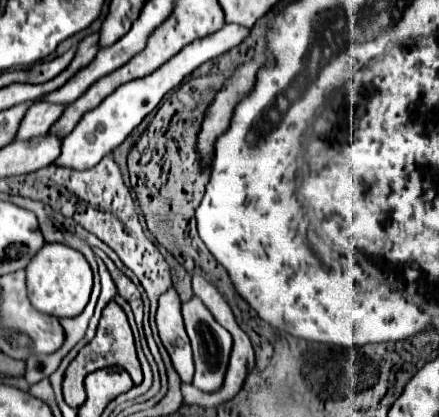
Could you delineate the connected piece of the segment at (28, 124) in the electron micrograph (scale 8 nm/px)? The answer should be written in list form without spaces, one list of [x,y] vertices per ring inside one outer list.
[[[36,101],[30,105],[16,139],[30,139],[36,135],[44,135],[50,131],[50,127],[60,119],[60,113],[64,113],[68,105],[58,105],[58,103],[48,103],[48,101]]]

